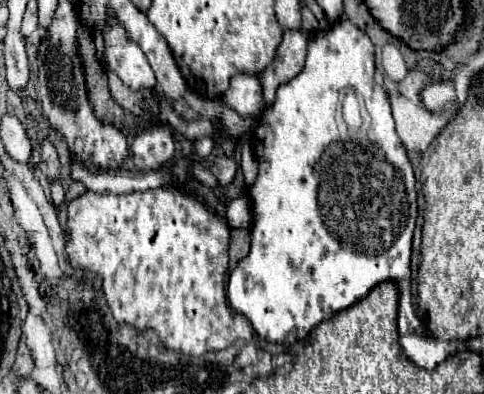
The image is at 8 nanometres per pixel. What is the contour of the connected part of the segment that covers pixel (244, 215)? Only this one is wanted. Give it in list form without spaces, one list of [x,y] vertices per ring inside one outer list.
[[[238,196],[228,204],[228,224],[234,228],[248,228],[252,222],[252,210],[248,196]]]

